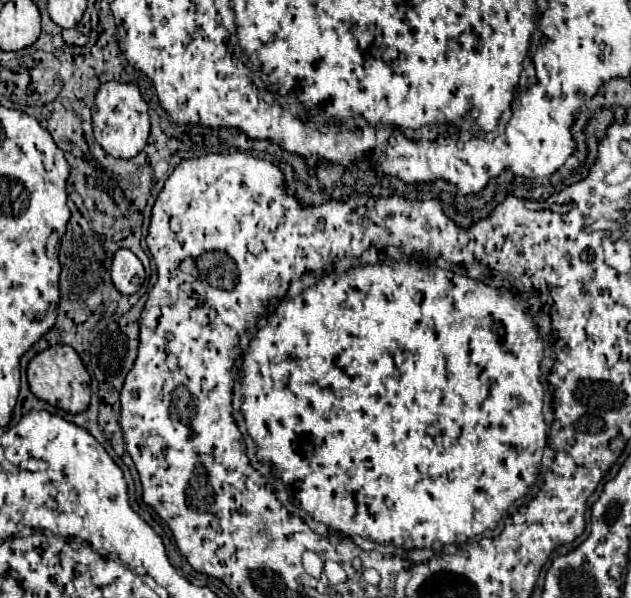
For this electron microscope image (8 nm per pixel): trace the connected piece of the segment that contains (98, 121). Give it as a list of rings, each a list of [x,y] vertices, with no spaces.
[[[118,81],[102,83],[96,93],[96,105],[91,118],[96,141],[112,157],[124,157],[124,159],[136,157],[148,141],[150,133],[148,103],[142,99],[140,87],[136,83],[118,83]]]

